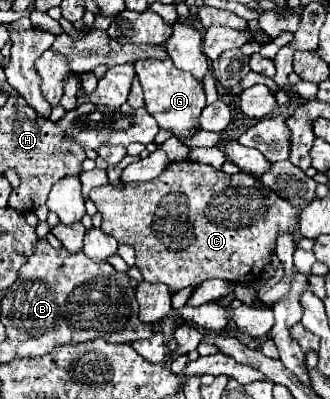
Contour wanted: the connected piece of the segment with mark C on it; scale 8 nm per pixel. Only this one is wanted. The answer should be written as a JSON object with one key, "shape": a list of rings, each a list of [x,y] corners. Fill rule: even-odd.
{"shape":[[[191,160],[171,162],[149,182],[127,182],[123,188],[113,184],[93,188],[89,198],[103,214],[103,232],[113,236],[119,244],[131,244],[135,248],[137,268],[143,280],[167,284],[171,296],[187,286],[199,286],[209,278],[221,278],[233,284],[259,280],[265,264],[275,254],[277,234],[293,234],[297,226],[297,210],[251,174],[237,172],[229,176],[213,166]]]}

